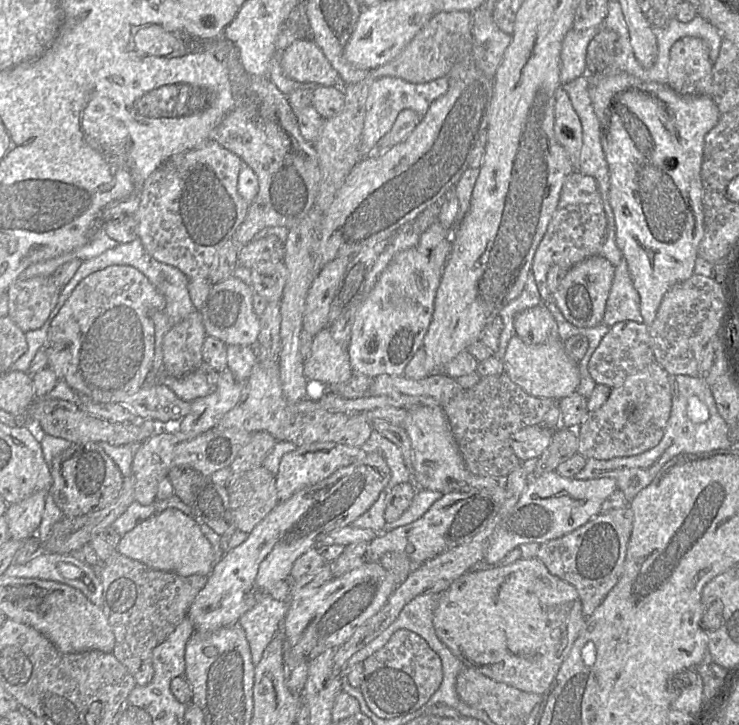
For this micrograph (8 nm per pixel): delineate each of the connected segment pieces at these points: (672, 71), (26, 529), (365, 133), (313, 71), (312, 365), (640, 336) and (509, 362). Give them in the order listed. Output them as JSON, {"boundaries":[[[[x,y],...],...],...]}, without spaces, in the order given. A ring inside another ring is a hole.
{"boundaries":[[[[682,37],[670,48],[667,84],[682,95],[711,96],[713,65],[705,40]]],[[[41,490],[7,507],[4,515],[10,539],[24,541],[33,536],[41,522],[47,494],[47,490]]],[[[447,76],[426,83],[411,83],[401,78],[382,77],[373,82],[366,100],[364,124],[361,136],[360,155],[366,158],[370,150],[392,128],[399,113],[411,109],[424,117],[431,103],[444,95],[449,87]]],[[[311,38],[295,40],[283,52],[281,66],[297,83],[339,86],[340,77]]],[[[329,328],[321,329],[314,336],[303,371],[308,381],[321,385],[341,383],[350,378],[352,367],[347,347],[333,339]]],[[[621,321],[610,327],[592,354],[588,370],[596,384],[610,388],[621,386],[628,376],[636,374],[654,361],[649,326],[634,321]]],[[[515,334],[508,343],[503,366],[509,378],[527,394],[560,401],[577,391],[579,366],[569,358],[560,339],[538,345],[528,345]]]]}

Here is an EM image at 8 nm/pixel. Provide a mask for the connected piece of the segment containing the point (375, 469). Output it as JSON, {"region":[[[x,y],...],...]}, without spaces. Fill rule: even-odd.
{"region":[[[378,452],[368,453],[356,463],[336,470],[329,477],[295,492],[278,504],[261,520],[247,538],[225,554],[213,566],[207,582],[196,595],[187,612],[194,631],[211,632],[238,622],[273,585],[289,579],[295,560],[318,545],[321,536],[350,525],[365,513],[387,486],[391,471]]]}

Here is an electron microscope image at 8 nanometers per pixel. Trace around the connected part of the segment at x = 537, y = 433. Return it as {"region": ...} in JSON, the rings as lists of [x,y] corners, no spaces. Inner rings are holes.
{"region":[[[544,424],[524,427],[512,435],[511,447],[522,462],[538,459],[549,446],[552,436],[553,430]]]}

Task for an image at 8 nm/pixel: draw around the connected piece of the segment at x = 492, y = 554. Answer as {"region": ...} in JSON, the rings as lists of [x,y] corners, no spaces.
{"region":[[[555,471],[542,474],[530,479],[519,500],[510,513],[496,526],[491,538],[488,550],[483,558],[490,566],[495,566],[511,550],[525,543],[546,543],[549,540],[559,538],[588,522],[591,518],[601,513],[604,500],[618,488],[613,478],[603,477],[597,479],[578,480],[574,477],[566,478]]]}

